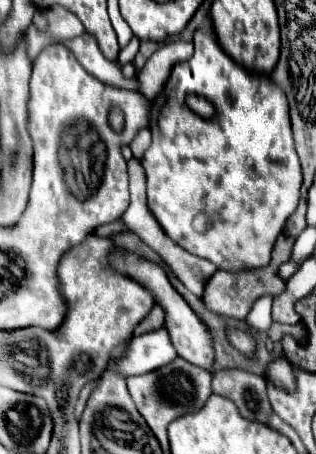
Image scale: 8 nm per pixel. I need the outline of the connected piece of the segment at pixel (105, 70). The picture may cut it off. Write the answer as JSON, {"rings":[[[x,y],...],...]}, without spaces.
{"rings":[[[88,32],[80,34],[78,38],[66,42],[66,46],[74,52],[74,56],[78,58],[78,62],[84,66],[86,72],[90,72],[92,76],[96,76],[102,82],[108,82],[112,86],[120,86],[126,90],[136,90],[136,80],[124,80],[120,68],[116,66],[116,62],[110,62],[102,52],[100,46],[96,42],[96,38]]]}

